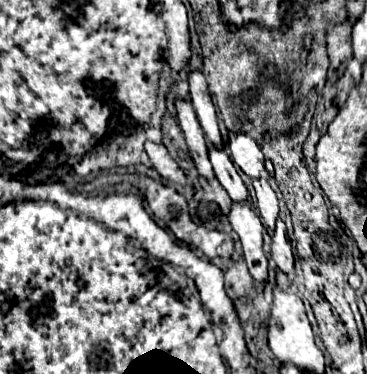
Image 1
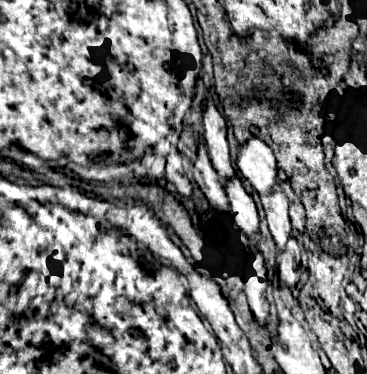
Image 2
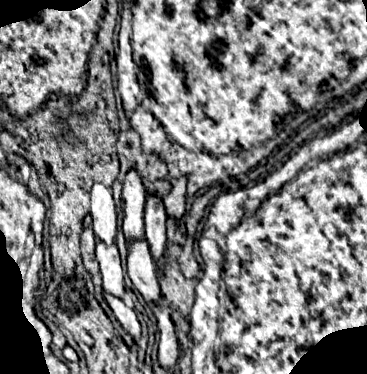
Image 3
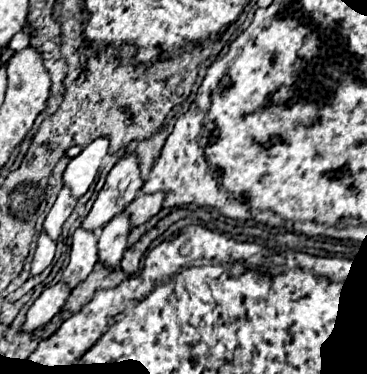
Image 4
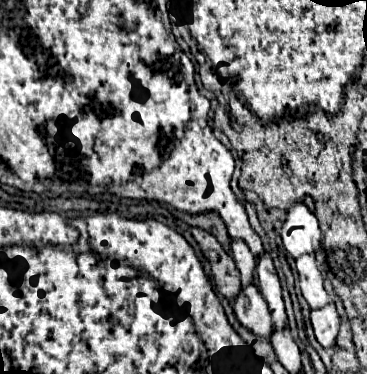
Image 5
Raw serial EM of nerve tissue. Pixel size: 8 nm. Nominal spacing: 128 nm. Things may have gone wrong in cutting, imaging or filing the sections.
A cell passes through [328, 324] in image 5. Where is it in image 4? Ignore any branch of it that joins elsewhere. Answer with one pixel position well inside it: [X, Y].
[44, 255]

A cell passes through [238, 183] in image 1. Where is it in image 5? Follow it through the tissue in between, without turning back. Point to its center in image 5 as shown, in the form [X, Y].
[287, 353]

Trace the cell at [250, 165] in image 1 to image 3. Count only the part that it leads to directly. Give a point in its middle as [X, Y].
[104, 218]

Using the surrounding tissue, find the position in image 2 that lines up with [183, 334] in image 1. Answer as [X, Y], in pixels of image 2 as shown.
[190, 339]

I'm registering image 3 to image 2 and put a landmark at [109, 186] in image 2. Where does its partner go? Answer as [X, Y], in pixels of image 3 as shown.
[258, 160]

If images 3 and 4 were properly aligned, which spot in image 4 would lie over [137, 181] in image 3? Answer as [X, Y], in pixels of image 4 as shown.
[154, 150]

